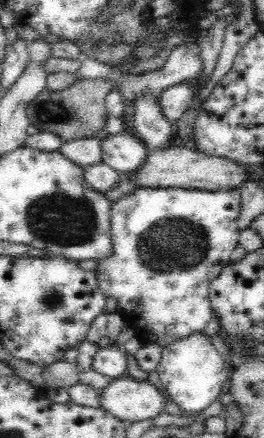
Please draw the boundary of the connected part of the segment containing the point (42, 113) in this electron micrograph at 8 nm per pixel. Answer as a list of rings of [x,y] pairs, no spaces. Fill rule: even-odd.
[[[79,79],[69,89],[53,91],[45,88],[32,99],[26,109],[29,124],[39,131],[55,133],[62,143],[69,140],[91,138],[99,128],[104,128],[106,95],[115,88],[107,79]]]

